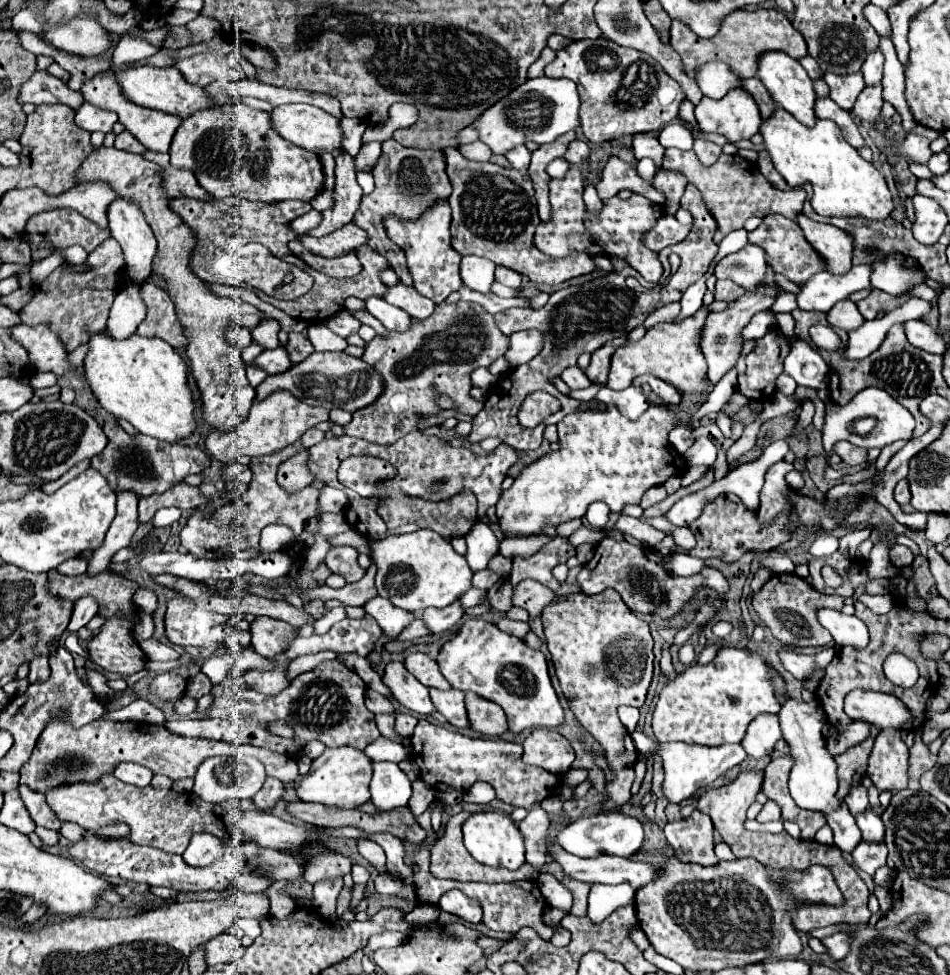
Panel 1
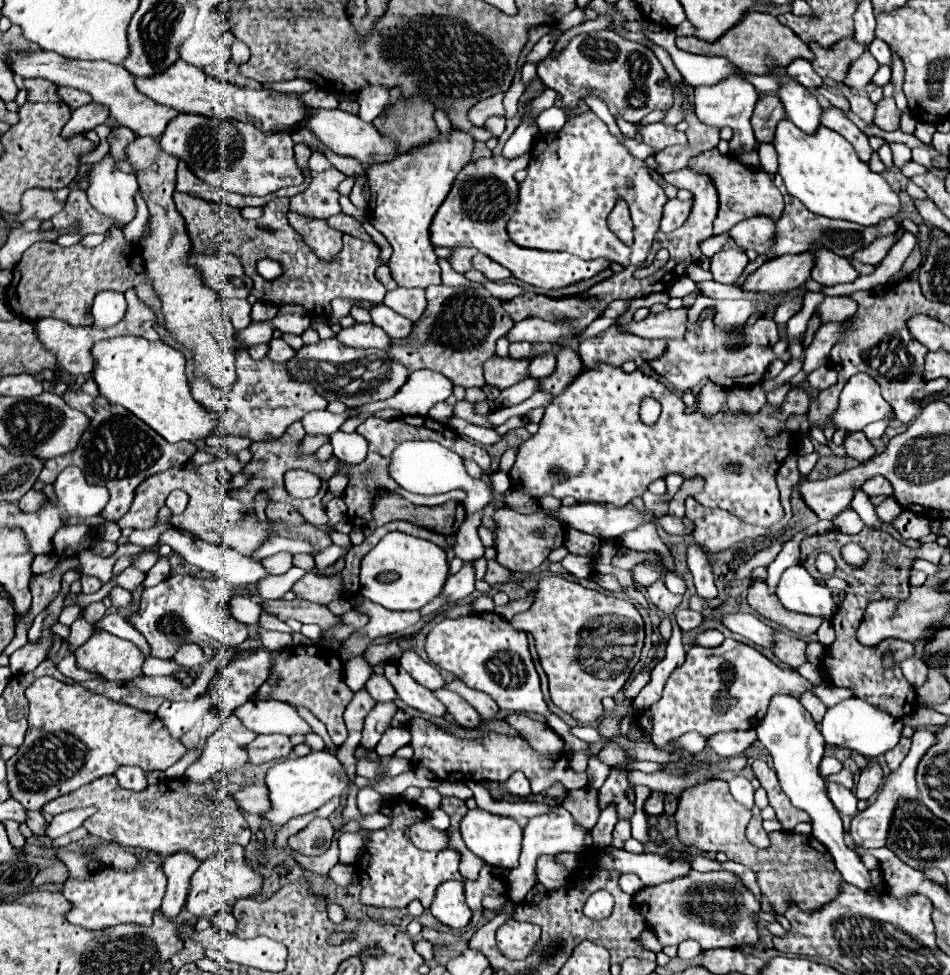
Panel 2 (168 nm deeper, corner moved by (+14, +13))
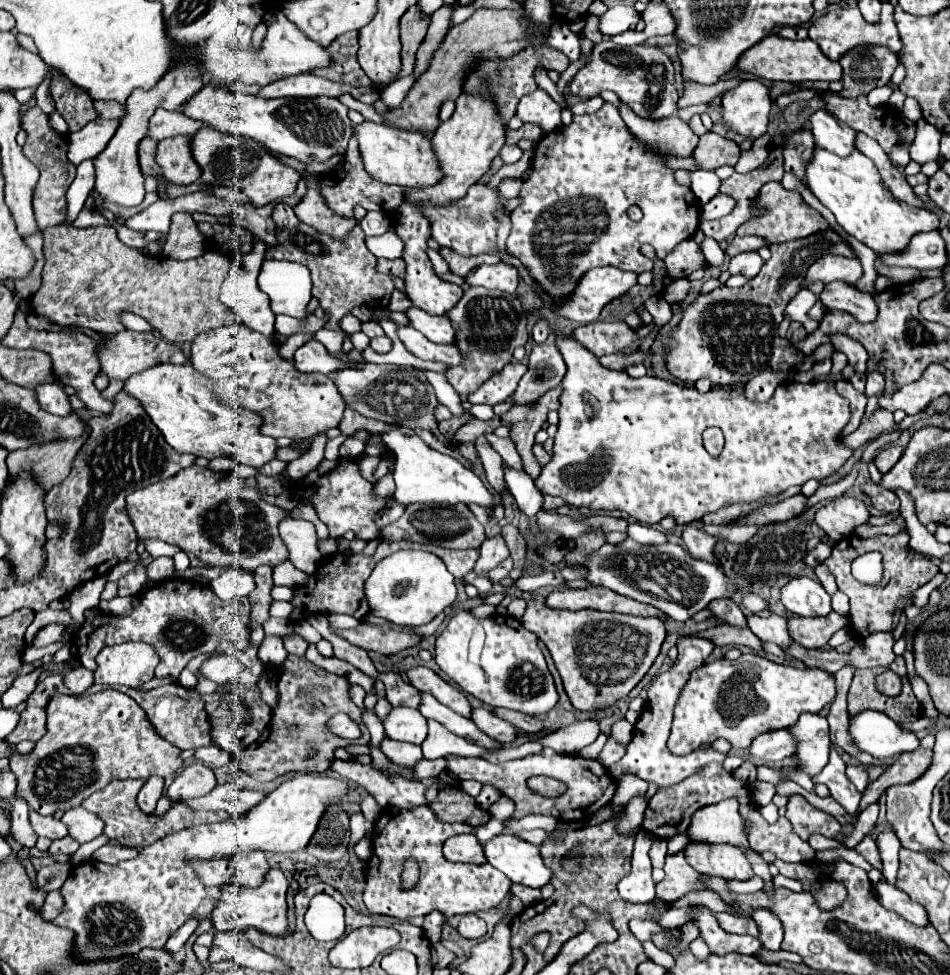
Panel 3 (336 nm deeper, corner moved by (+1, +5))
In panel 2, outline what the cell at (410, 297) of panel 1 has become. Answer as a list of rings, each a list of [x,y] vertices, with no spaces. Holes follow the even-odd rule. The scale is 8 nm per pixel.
[[[396,288],[386,294],[384,304],[398,312],[400,316],[416,322],[424,314],[426,308],[426,296],[420,288]]]

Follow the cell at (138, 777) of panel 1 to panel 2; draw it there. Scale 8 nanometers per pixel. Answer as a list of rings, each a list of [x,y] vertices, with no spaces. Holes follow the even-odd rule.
[[[122,766],[122,768],[118,768],[116,778],[118,778],[120,786],[126,788],[126,790],[140,792],[140,790],[144,790],[148,786],[146,772],[142,768],[136,768],[136,766]]]

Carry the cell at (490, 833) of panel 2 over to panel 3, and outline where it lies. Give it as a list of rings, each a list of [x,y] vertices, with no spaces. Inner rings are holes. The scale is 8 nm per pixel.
[[[499,834],[483,844],[487,862],[501,870],[511,882],[541,888],[549,882],[551,872],[543,864],[539,848],[517,836]]]

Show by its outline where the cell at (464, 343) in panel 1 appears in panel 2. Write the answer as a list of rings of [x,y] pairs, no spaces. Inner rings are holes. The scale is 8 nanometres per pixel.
[[[428,286],[426,298],[428,298],[428,308],[424,316],[414,324],[410,338],[392,340],[392,348],[388,356],[410,368],[410,372],[426,368],[444,374],[446,378],[452,380],[454,386],[462,386],[465,389],[482,388],[485,385],[482,364],[494,356],[496,340],[506,336],[514,324],[514,320],[504,312],[502,300],[492,296],[486,288],[472,288],[472,286]]]

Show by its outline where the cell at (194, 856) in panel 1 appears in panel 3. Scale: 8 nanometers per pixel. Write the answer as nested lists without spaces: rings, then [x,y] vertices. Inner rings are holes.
[[[189,918],[169,940],[167,940],[167,944],[165,944],[165,950],[167,952],[171,952],[171,954],[177,954],[181,948],[183,948],[183,944],[187,942],[187,938],[195,932],[195,928],[199,926],[199,918],[195,920],[195,918]]]

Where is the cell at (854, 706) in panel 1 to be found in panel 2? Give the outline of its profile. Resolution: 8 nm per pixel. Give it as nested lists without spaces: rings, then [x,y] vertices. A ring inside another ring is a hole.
[[[724,640],[718,648],[692,646],[686,652],[686,662],[678,666],[666,680],[662,698],[652,704],[652,742],[666,746],[686,732],[700,732],[702,736],[714,736],[728,730],[750,730],[764,720],[770,698],[776,694],[790,694],[800,698],[806,690],[818,696],[826,706],[834,706],[846,698],[852,698],[852,690],[838,688],[834,684],[812,684],[792,668],[780,668],[756,648]]]

